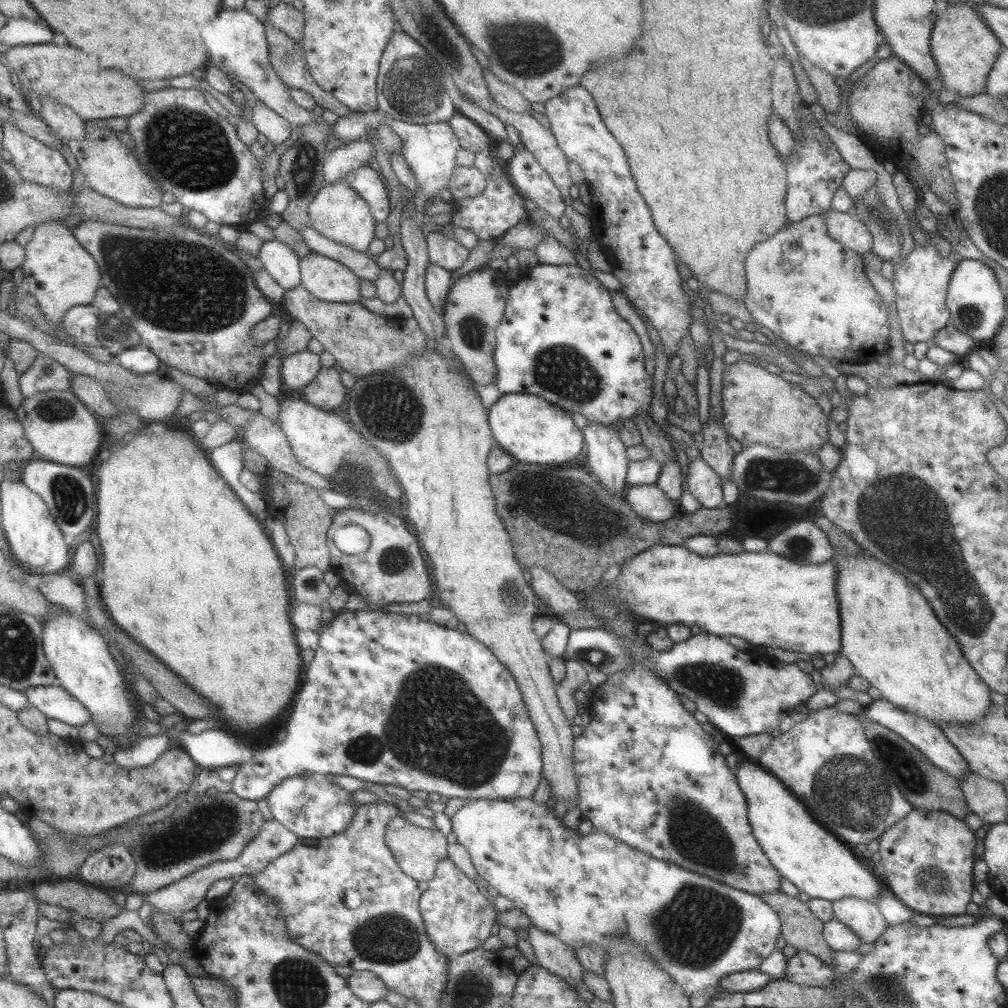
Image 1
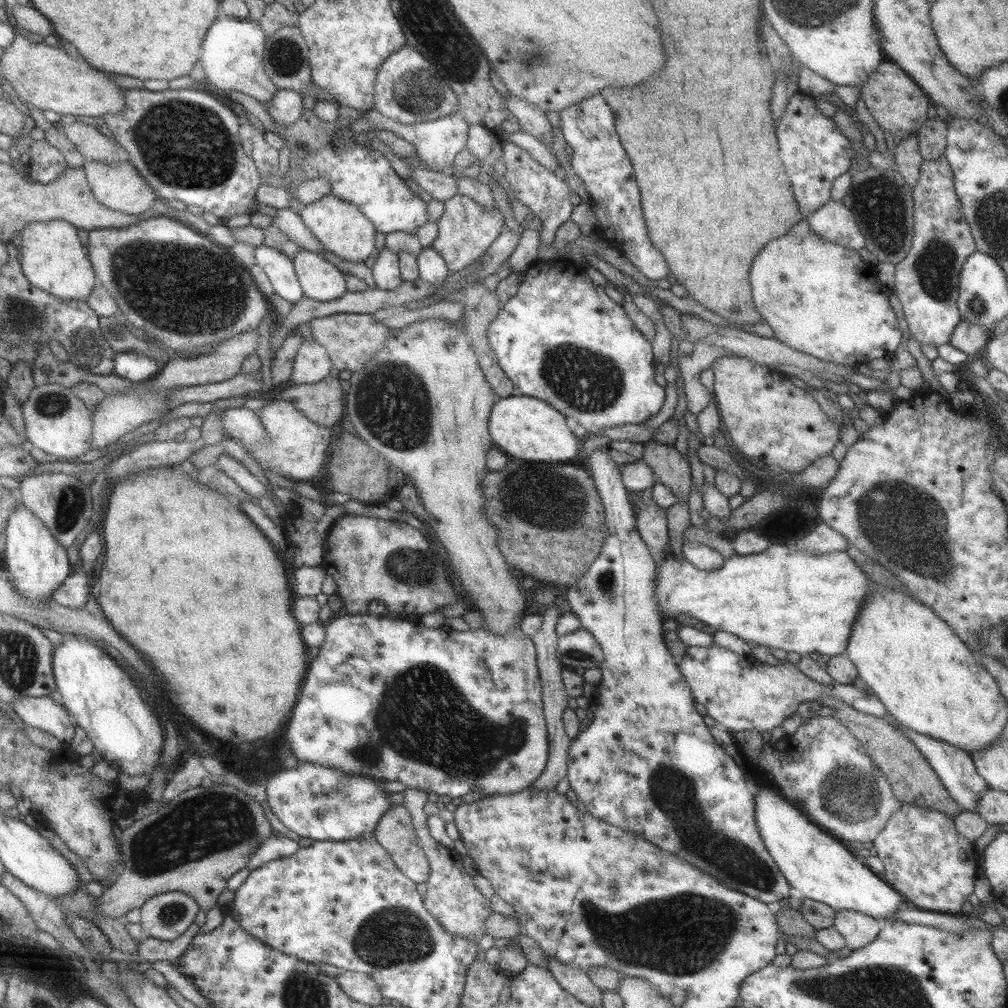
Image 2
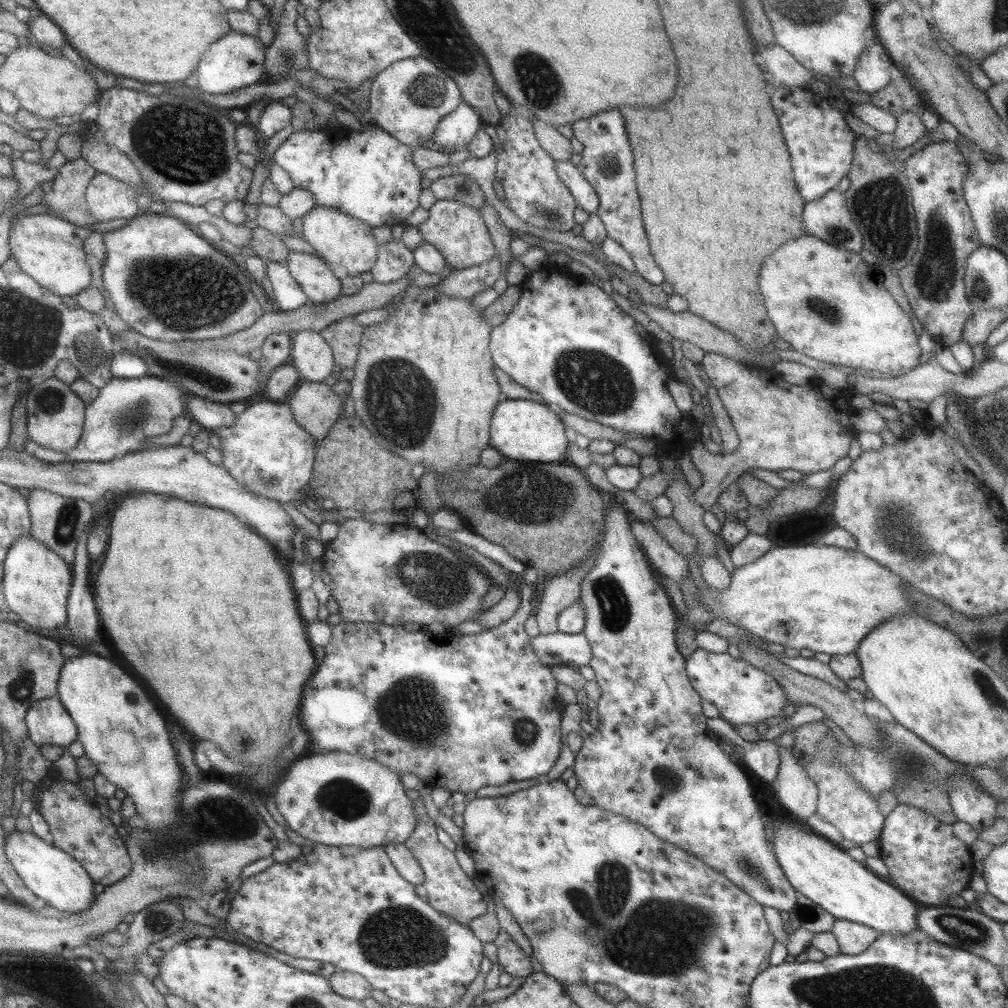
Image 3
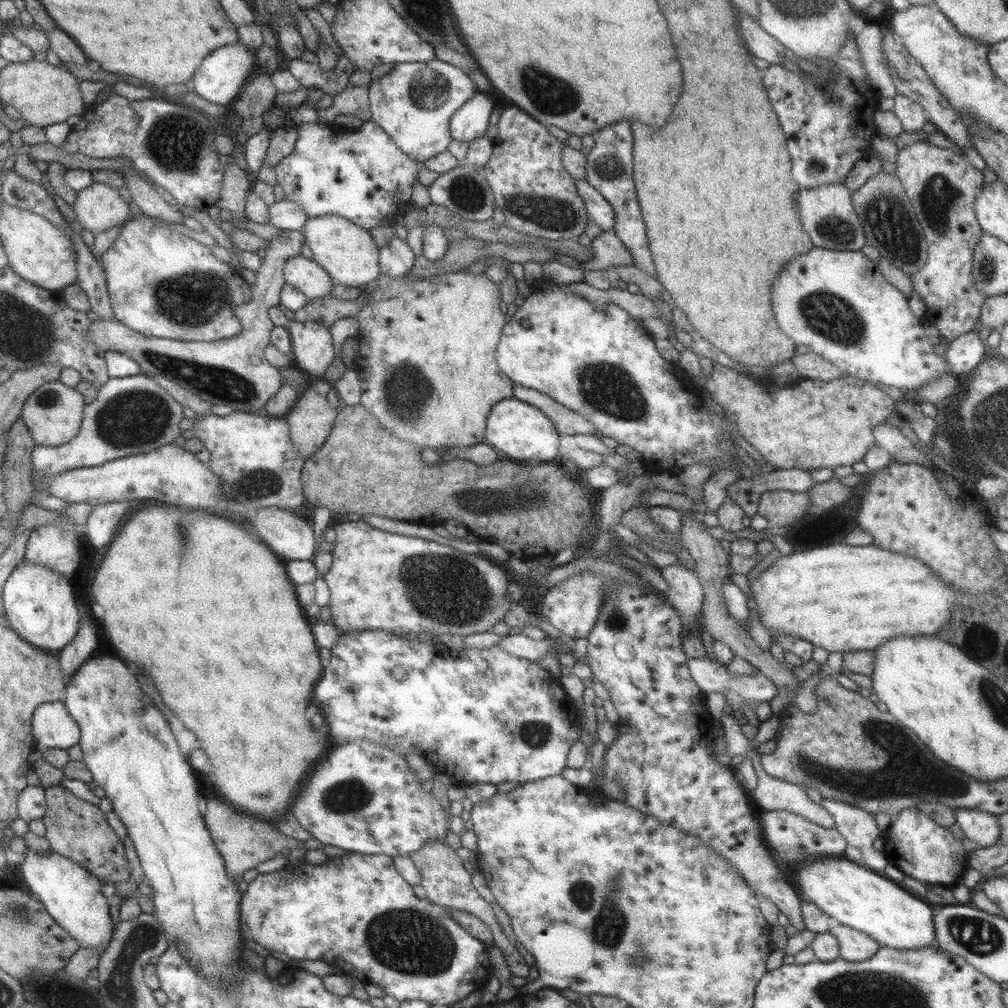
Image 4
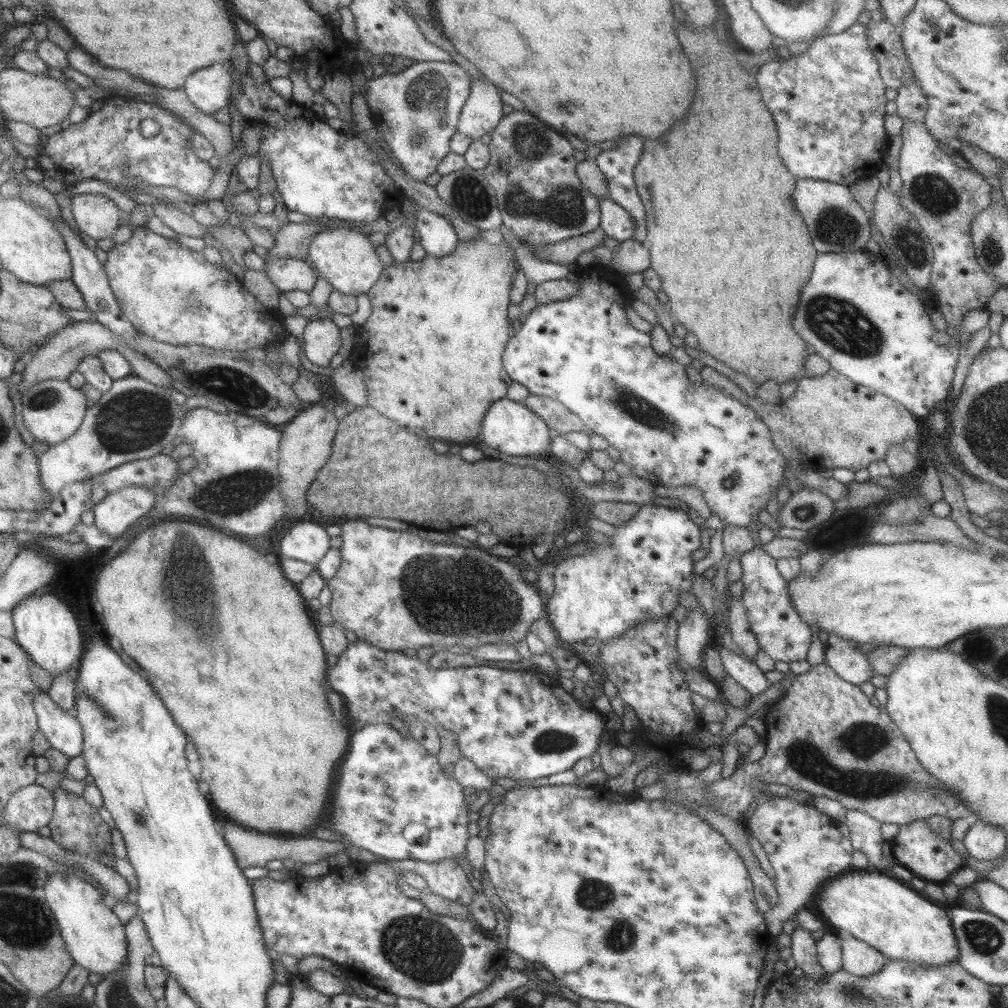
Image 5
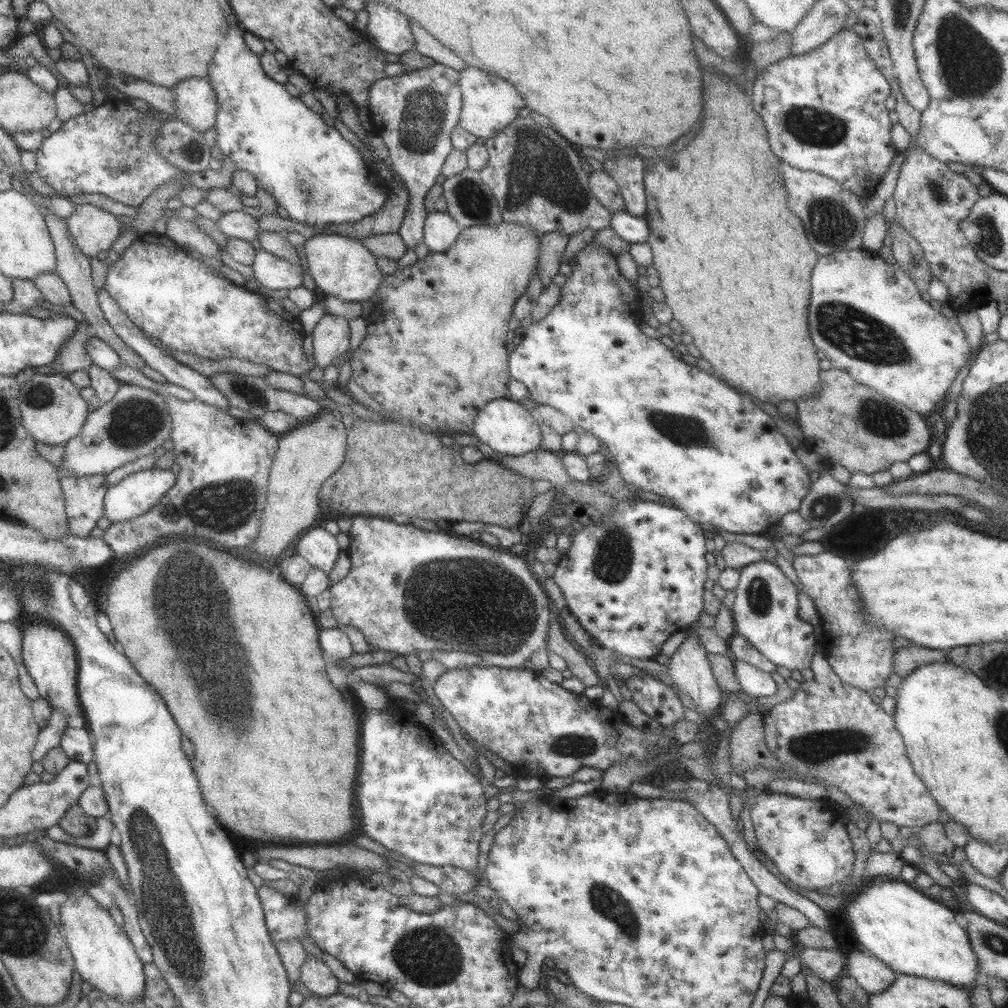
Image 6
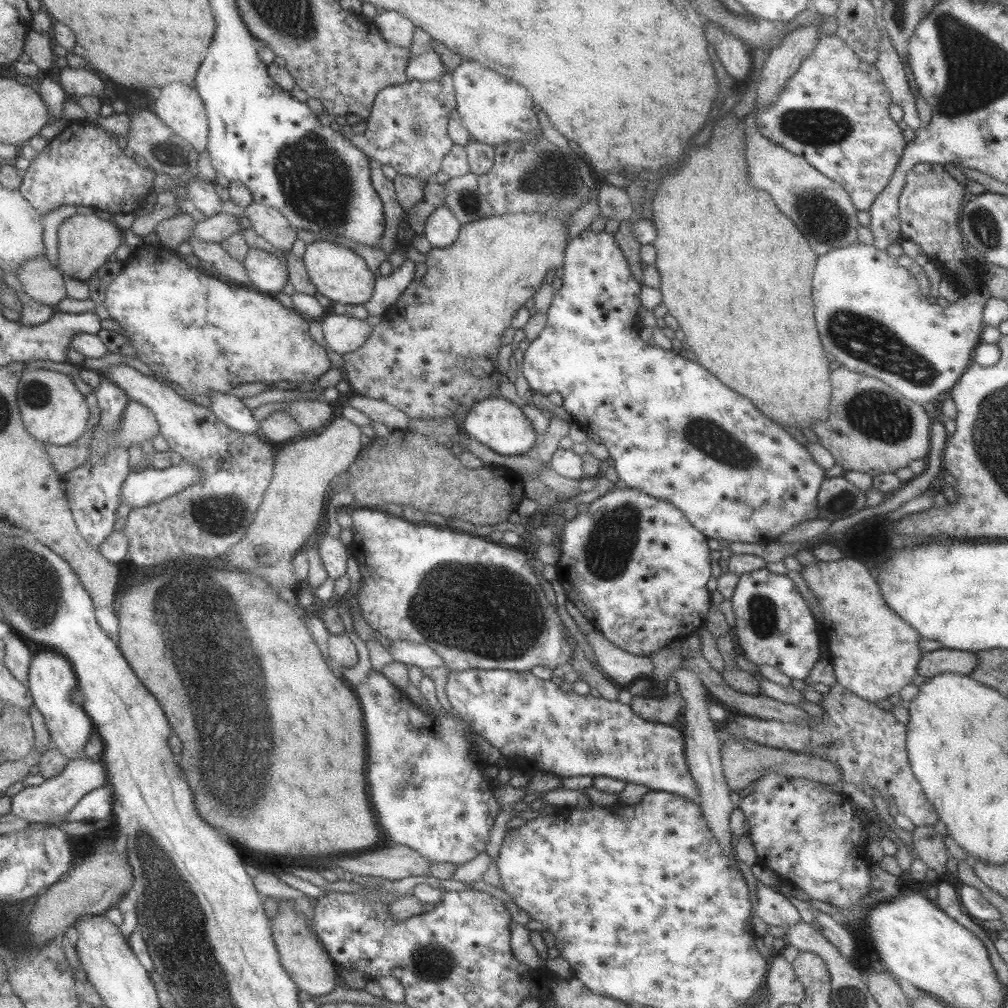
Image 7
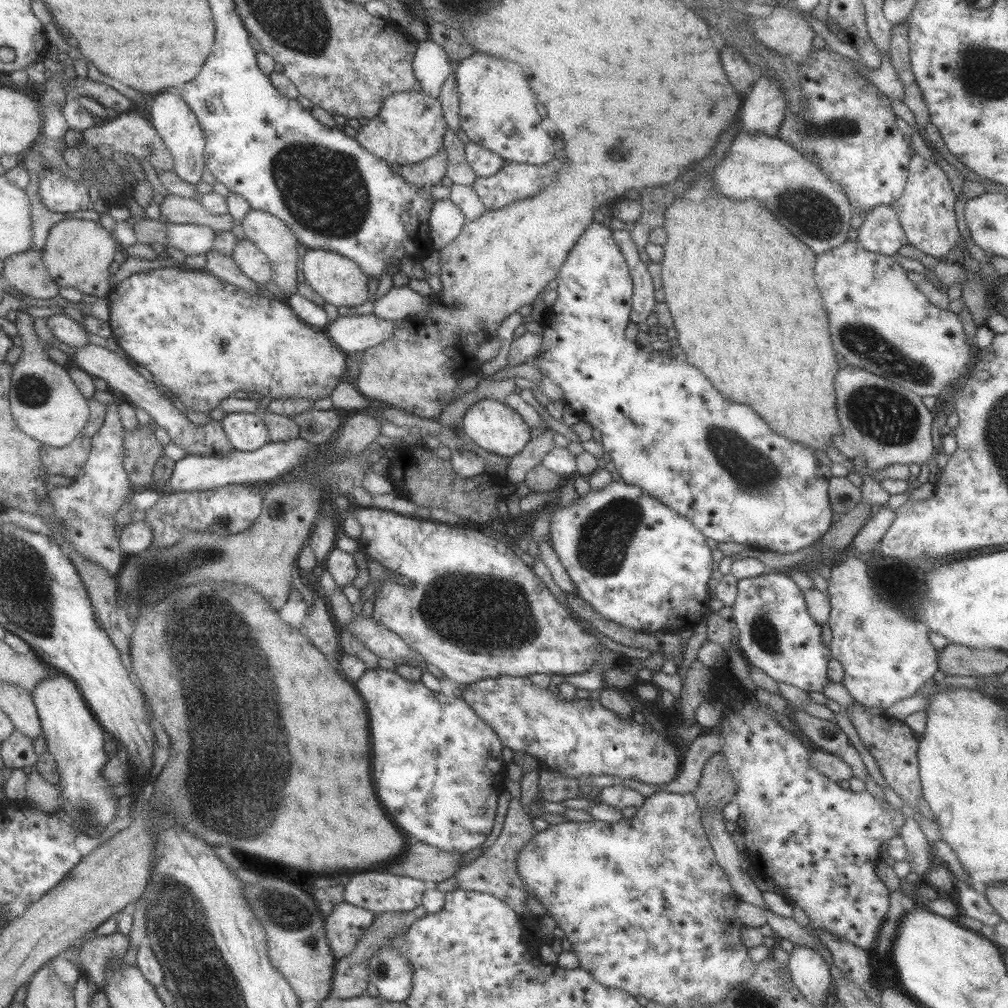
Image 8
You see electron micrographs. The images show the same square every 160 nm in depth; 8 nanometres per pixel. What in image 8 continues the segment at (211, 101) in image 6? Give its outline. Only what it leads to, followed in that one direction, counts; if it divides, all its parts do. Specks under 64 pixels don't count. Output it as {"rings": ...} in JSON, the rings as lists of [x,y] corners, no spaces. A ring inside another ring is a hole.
{"rings":[[[172,91],[161,92],[161,94],[153,96],[149,106],[149,120],[174,158],[173,172],[181,180],[192,185],[197,184],[205,166],[205,135],[196,116],[191,112],[178,91],[176,93]]]}

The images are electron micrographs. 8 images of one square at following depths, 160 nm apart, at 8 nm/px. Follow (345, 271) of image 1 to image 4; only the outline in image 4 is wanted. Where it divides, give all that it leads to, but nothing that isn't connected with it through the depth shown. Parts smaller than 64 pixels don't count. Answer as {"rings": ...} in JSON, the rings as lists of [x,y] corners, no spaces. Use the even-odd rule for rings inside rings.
{"rings":[[[300,254],[287,258],[282,274],[285,284],[299,290],[307,300],[324,298],[332,292],[333,285],[327,272],[317,262]]]}

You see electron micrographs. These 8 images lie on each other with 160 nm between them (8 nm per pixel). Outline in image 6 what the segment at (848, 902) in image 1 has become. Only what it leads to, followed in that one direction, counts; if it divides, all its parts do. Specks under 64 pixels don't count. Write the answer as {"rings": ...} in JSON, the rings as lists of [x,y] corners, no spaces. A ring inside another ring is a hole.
{"rings":[[[862,947],[852,949],[847,954],[844,970],[869,994],[886,989],[896,975],[894,970],[891,970],[876,956],[871,956]]]}

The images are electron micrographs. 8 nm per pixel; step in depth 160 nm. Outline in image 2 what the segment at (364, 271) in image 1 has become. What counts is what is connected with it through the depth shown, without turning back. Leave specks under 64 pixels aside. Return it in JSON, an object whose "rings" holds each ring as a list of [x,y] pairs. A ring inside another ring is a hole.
{"rings":[[[289,207],[276,209],[271,224],[275,225],[282,233],[285,233],[299,246],[300,250],[304,249],[319,254],[325,251],[325,247],[311,234],[298,213],[290,210]]]}

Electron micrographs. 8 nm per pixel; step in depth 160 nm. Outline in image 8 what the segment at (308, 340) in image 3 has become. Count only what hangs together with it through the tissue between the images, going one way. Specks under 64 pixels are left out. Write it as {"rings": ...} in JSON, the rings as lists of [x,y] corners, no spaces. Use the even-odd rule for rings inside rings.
{"rings":[[[373,314],[338,316],[327,326],[327,337],[344,353],[356,353],[393,336],[395,322],[381,320]]]}

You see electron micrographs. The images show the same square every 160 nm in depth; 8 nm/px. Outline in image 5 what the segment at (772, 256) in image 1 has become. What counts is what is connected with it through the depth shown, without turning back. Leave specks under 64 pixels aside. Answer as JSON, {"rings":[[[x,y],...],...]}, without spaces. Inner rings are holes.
{"rings":[[[865,250],[819,253],[809,280],[799,292],[799,302],[795,306],[791,326],[799,338],[803,338],[805,344],[813,348],[815,354],[829,363],[831,369],[850,378],[857,385],[899,402],[921,419],[929,416],[935,404],[945,400],[949,394],[960,342],[950,338],[946,332],[934,329],[928,316],[927,303],[908,292],[895,275],[890,275],[888,266],[881,260],[883,258],[879,254],[867,254]]]}

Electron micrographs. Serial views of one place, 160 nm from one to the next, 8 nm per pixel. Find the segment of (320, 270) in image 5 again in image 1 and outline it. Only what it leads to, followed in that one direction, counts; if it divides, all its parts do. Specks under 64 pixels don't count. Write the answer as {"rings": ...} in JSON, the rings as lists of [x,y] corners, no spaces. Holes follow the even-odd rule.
{"rings":[[[344,179],[322,185],[315,193],[308,206],[310,226],[321,236],[338,242],[357,252],[366,252],[371,238],[374,237],[373,229],[375,220],[370,213],[367,203],[347,184]]]}

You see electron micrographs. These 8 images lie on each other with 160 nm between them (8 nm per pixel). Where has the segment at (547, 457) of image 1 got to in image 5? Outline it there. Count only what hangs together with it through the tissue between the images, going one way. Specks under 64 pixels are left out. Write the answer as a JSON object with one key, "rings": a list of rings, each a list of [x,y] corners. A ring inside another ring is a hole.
{"rings":[[[501,398],[489,406],[483,420],[478,440],[482,440],[487,446],[495,448],[509,456],[537,456],[546,454],[547,447],[552,442],[552,432],[542,418],[539,418],[532,410],[519,402],[513,402],[509,398]]]}

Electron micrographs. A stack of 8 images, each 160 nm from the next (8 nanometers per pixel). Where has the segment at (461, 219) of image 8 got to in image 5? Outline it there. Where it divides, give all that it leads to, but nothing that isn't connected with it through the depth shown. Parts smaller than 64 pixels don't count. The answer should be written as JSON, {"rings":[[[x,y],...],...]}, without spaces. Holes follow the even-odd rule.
{"rings":[[[417,206],[414,216],[414,230],[419,243],[427,255],[440,258],[453,253],[460,238],[453,227],[442,216]]]}

